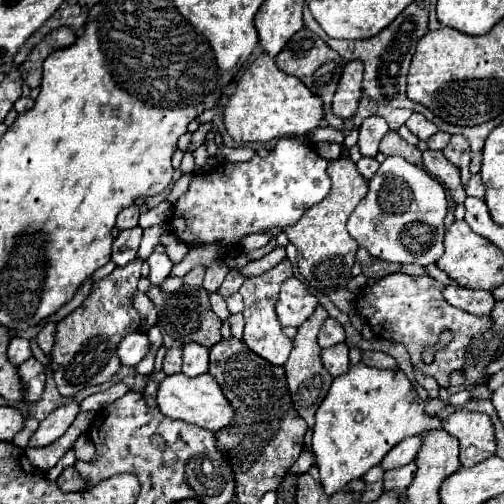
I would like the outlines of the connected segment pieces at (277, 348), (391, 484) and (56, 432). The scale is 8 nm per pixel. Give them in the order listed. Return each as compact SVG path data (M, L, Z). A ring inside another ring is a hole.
M284 260L276 268L264 272L262 276L246 278L242 288L240 288L240 294L244 298L244 306L246 306L244 308L244 320L246 320L244 344L252 352L256 352L258 356L262 356L266 362L270 362L274 366L284 366L284 362L288 360L288 356L292 352L292 340L282 332L282 326L280 326L276 312L274 312L274 304L278 298L280 284L290 276L292 276L292 264L290 264L290 260Z
M410 462L402 468L396 468L396 470L386 470L384 472L384 492L402 494L408 488L408 484L412 482L414 474L416 474L416 464L414 462Z
M78 402L58 406L54 412L48 414L44 422L40 422L36 434L30 438L30 446L48 446L54 440L58 440L68 430L68 426L74 422L78 412L80 412Z

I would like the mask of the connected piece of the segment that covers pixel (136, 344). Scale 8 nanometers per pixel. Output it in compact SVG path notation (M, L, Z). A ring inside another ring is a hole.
M134 332L120 340L116 354L118 354L122 366L136 366L146 356L148 348L150 348L148 336L144 332Z

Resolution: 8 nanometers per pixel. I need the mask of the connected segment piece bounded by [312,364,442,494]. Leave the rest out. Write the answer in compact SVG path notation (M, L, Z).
M352 364L344 376L334 378L324 402L316 412L312 450L324 490L334 494L350 480L362 478L404 438L418 436L432 428L442 428L440 422L440 418L426 416L424 402L418 398L404 372Z

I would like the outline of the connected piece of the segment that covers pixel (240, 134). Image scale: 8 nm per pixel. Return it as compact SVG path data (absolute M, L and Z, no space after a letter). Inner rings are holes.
M258 54L238 78L236 90L222 108L222 120L230 138L238 144L270 142L282 136L304 136L320 124L322 100L316 98L298 78L276 68L272 56Z

